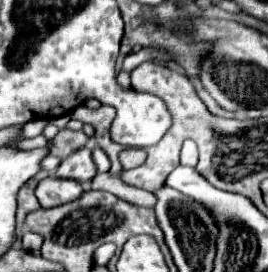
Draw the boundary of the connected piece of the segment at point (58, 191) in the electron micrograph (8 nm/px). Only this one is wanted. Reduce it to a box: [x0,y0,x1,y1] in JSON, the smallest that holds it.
[36,177,84,207]

